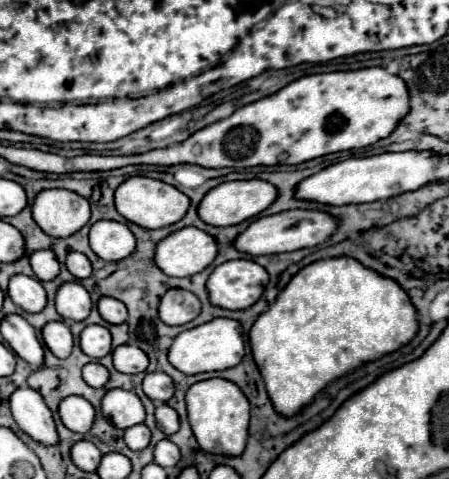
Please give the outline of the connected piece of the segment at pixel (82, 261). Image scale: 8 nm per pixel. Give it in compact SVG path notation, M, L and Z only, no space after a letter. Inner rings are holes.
M69 253L65 265L77 279L87 279L91 275L91 261L83 253Z

